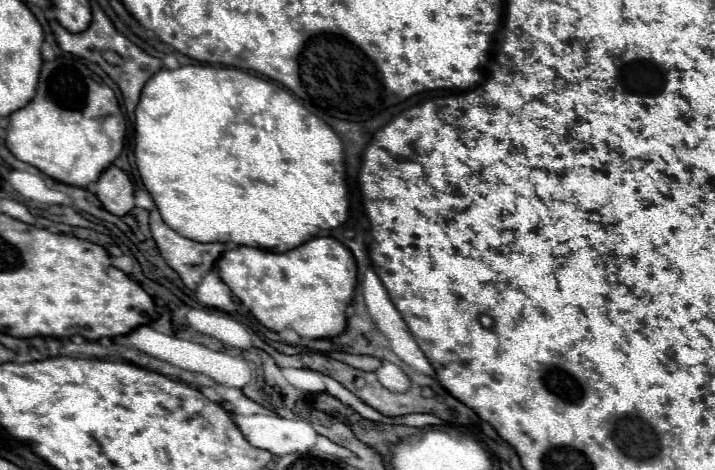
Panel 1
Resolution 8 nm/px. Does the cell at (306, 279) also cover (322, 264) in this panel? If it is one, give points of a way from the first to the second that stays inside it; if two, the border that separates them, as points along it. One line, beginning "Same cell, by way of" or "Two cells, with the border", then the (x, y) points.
Same cell, by way of (306, 278)

